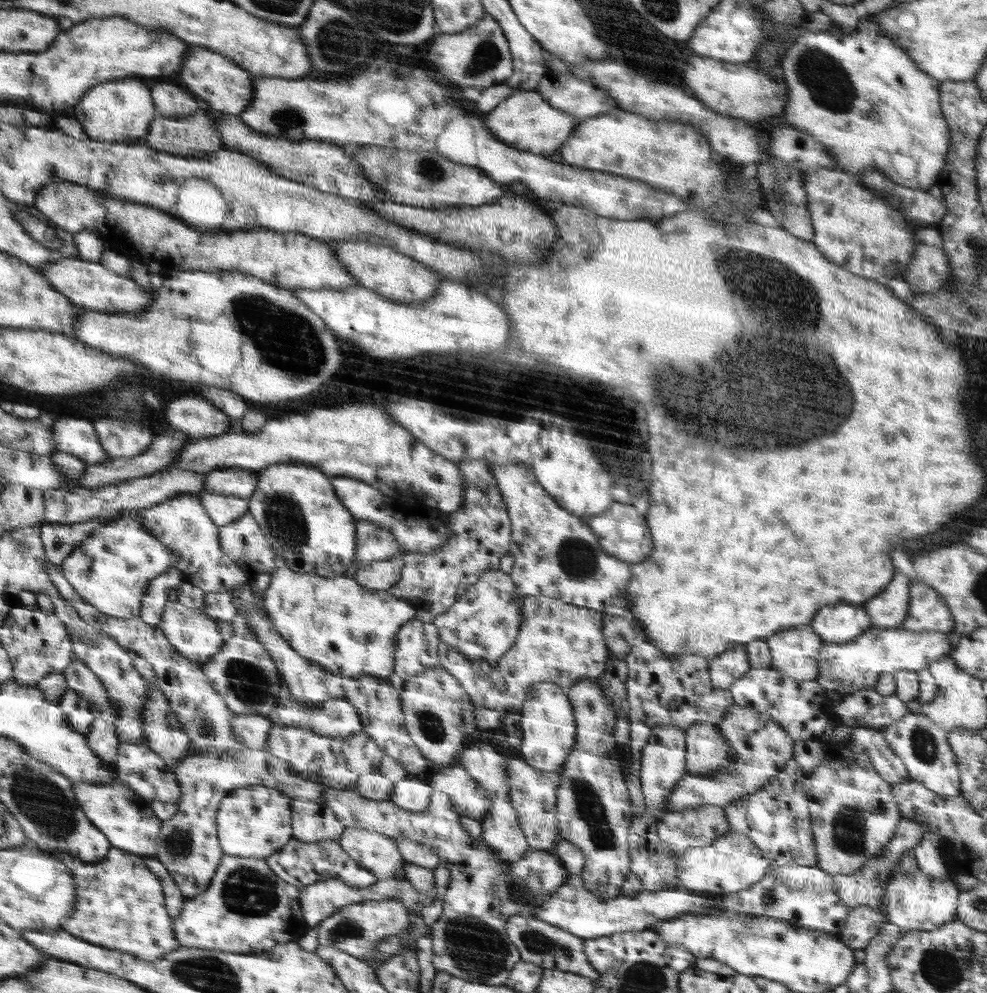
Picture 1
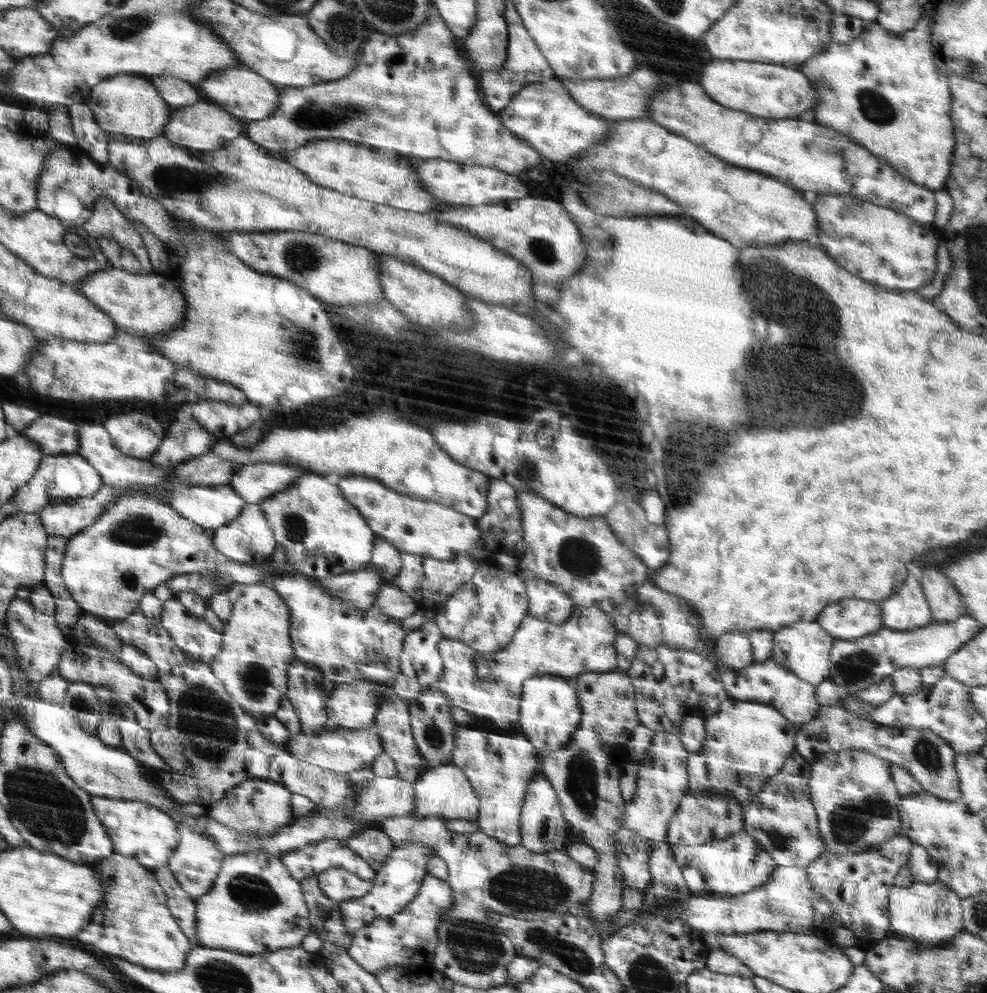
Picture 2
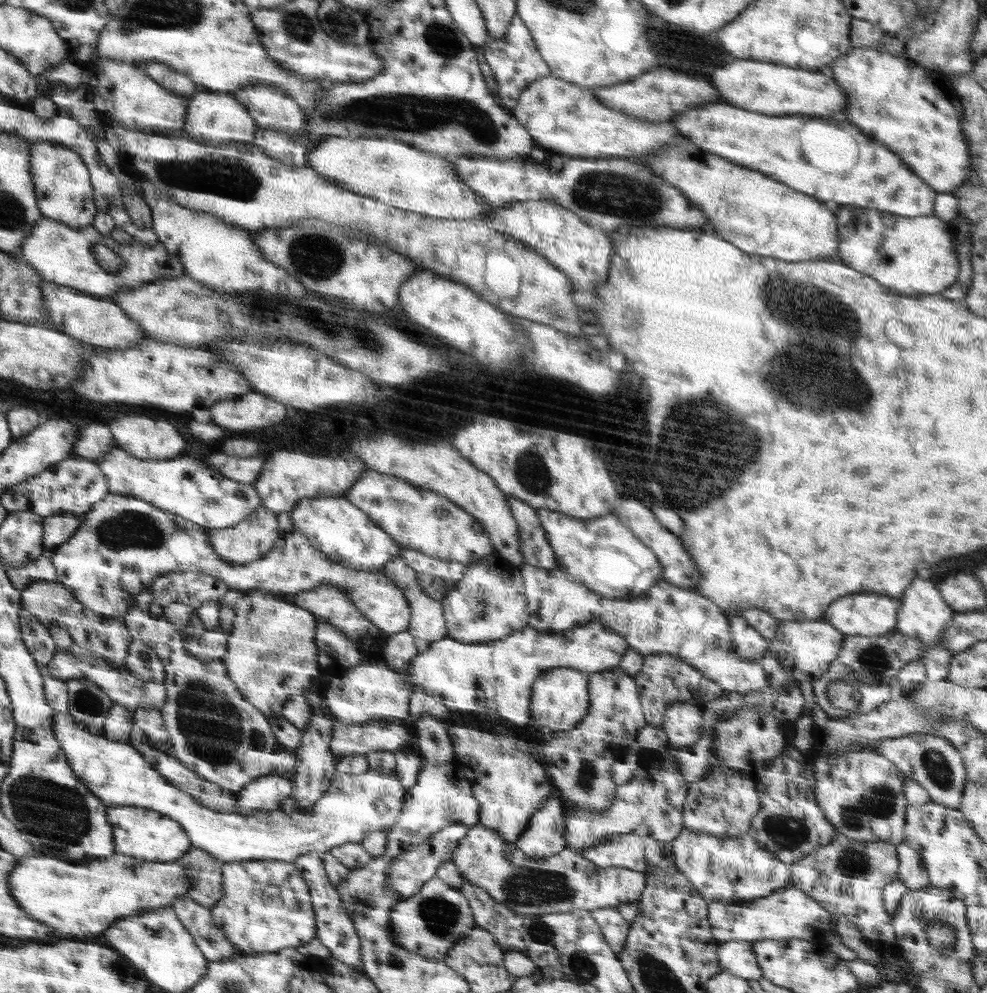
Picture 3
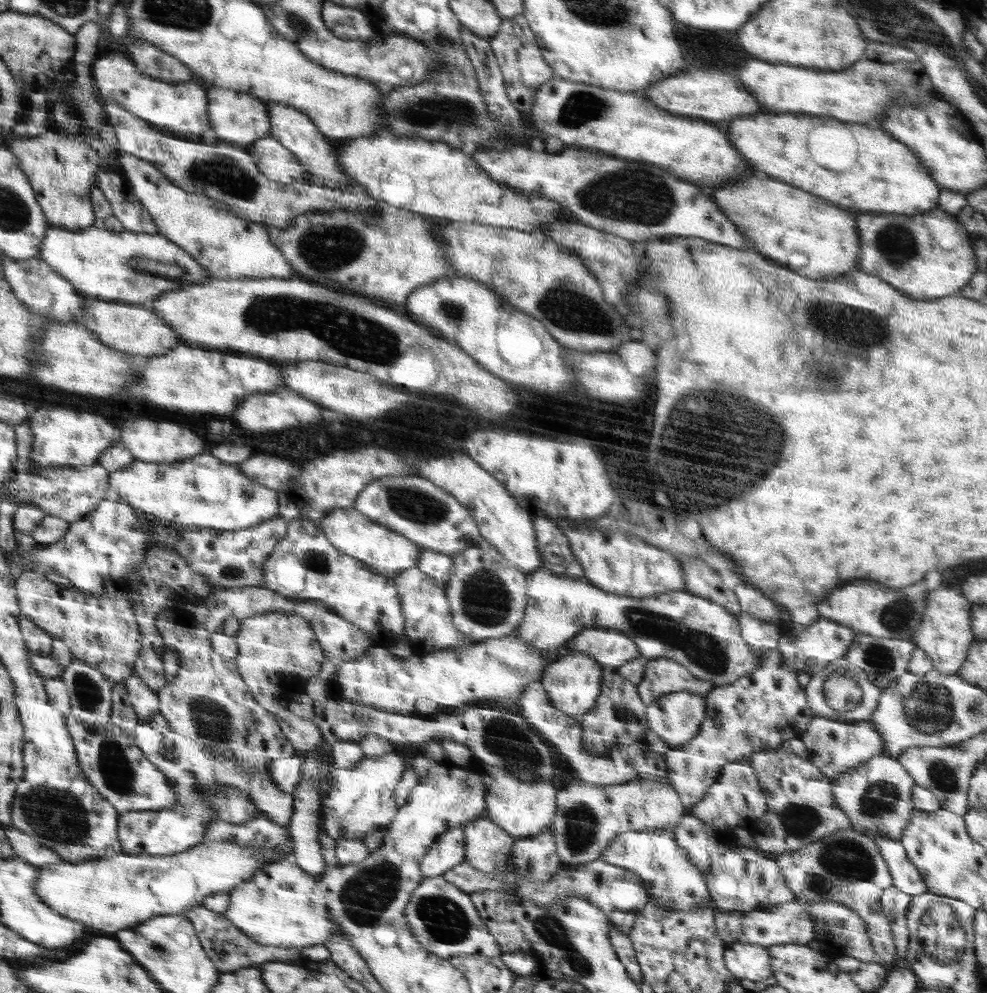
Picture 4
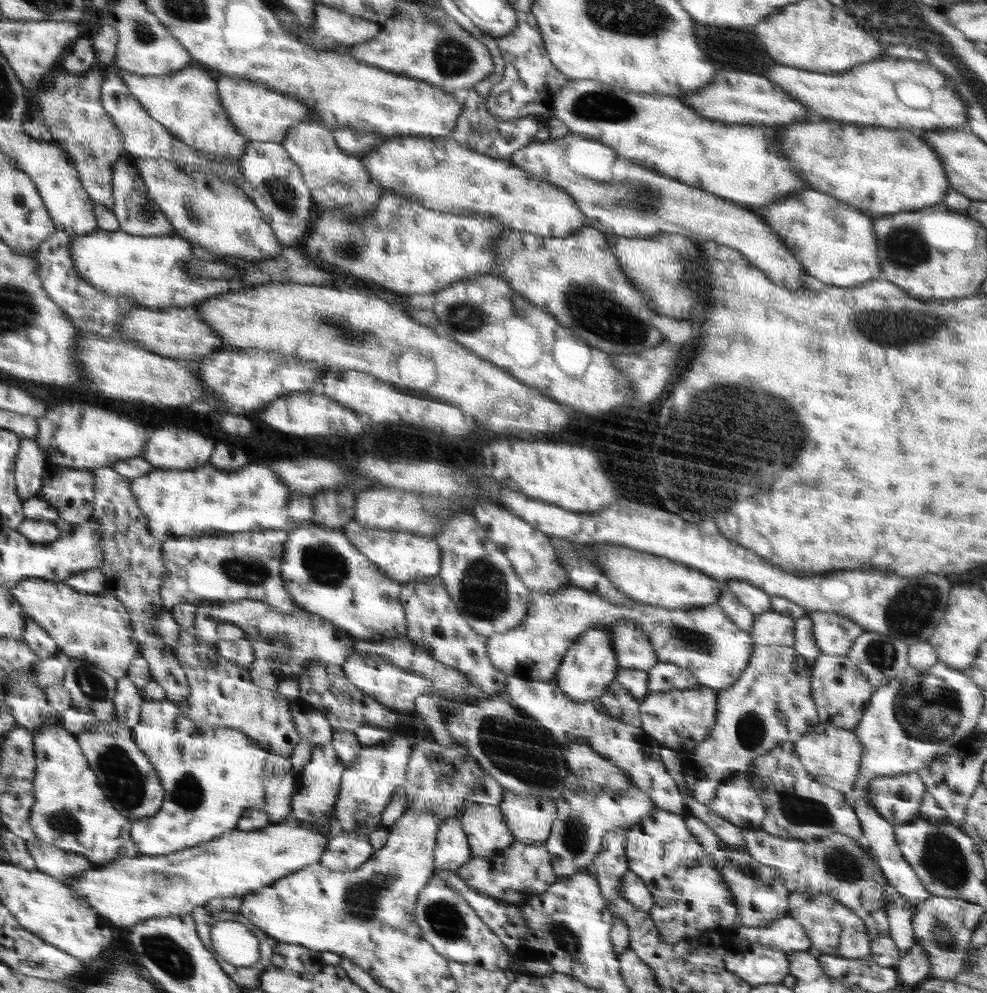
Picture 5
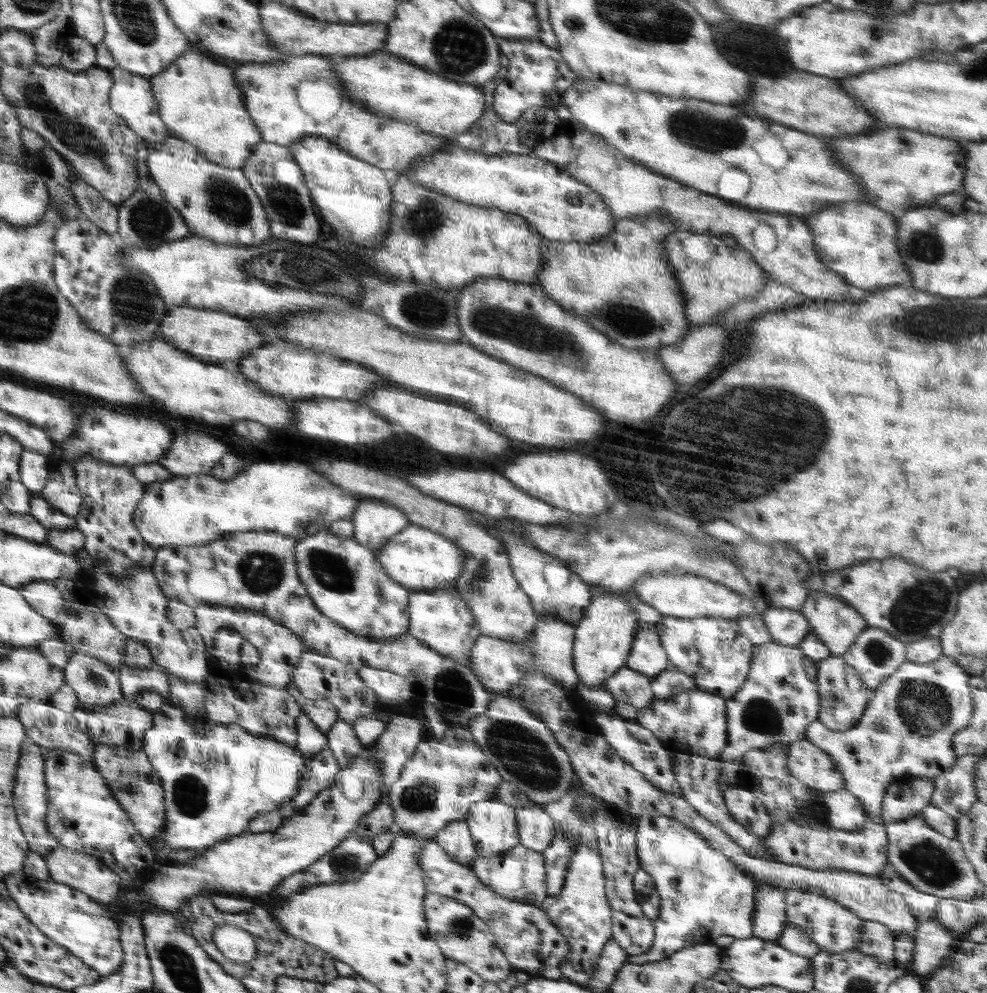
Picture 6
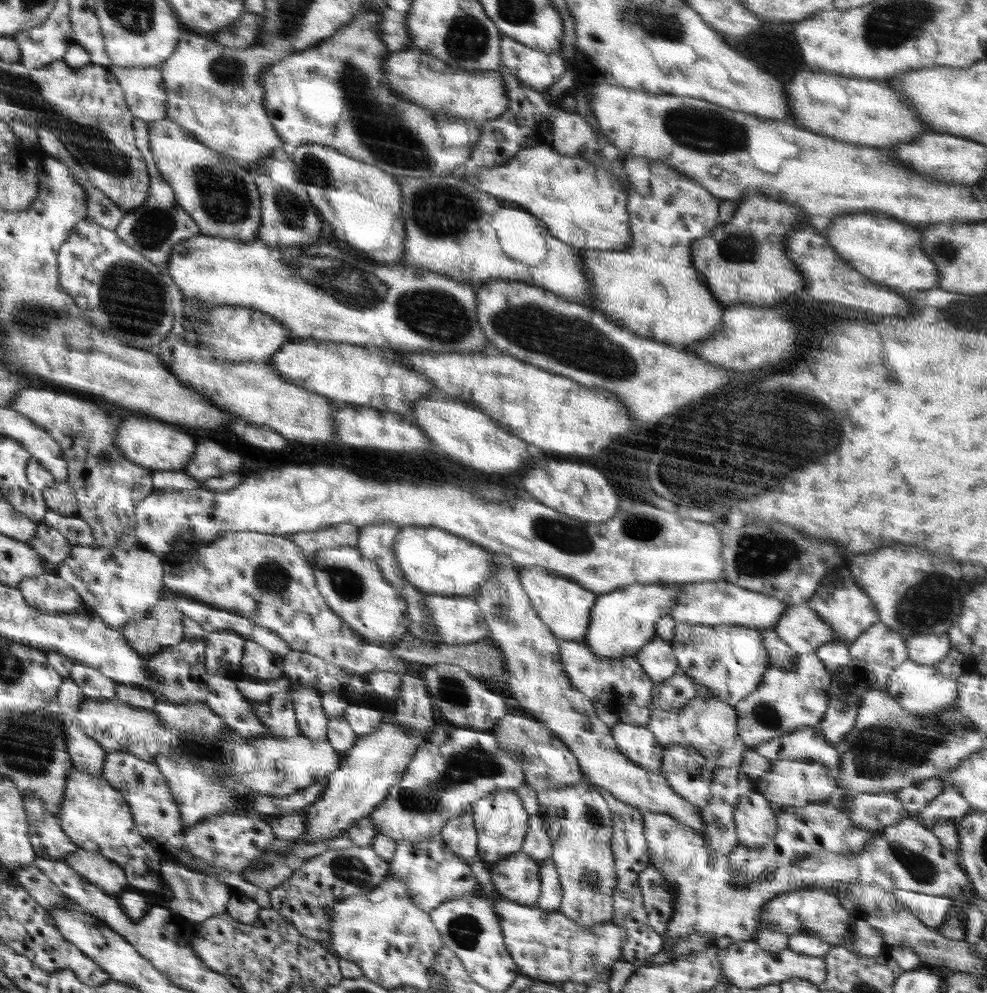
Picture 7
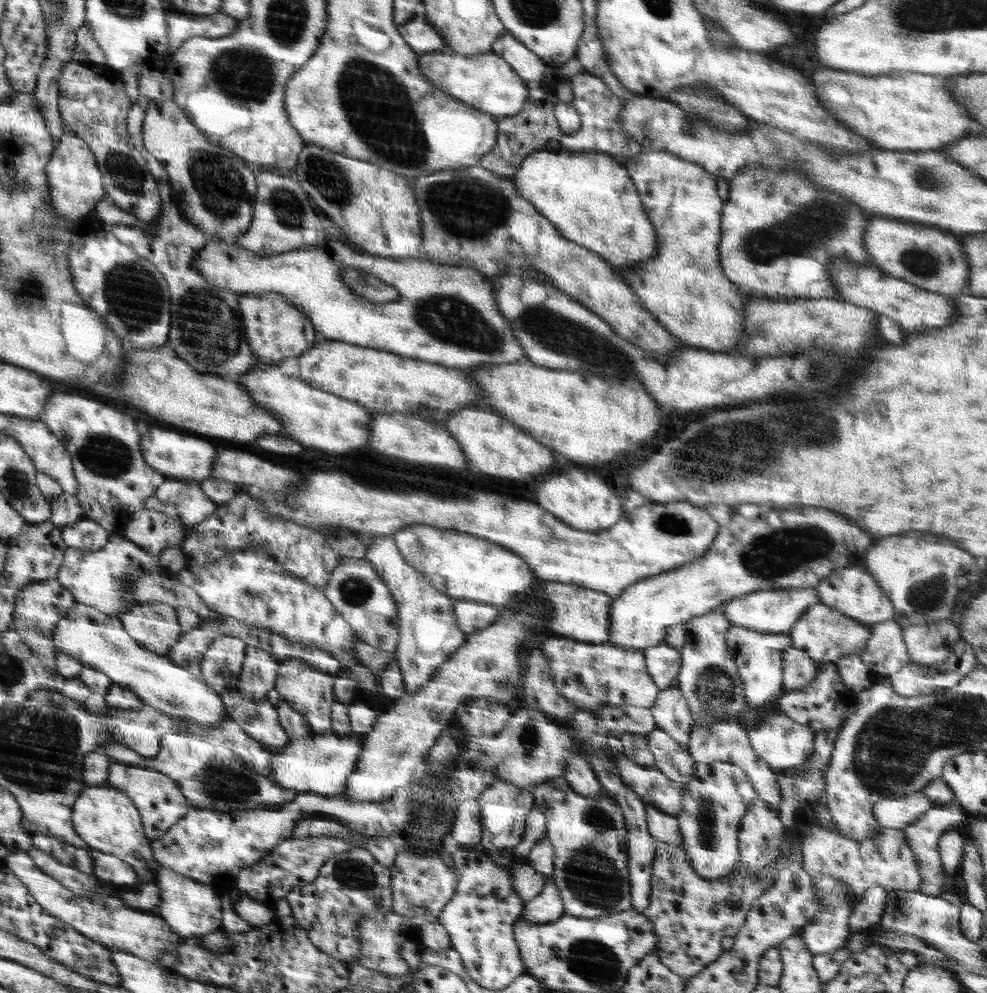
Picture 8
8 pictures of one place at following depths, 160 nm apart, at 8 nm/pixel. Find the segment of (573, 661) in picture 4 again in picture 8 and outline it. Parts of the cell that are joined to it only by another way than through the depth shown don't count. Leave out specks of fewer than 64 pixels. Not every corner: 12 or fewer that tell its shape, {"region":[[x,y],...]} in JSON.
{"region":[[824,508],[732,512],[704,556],[614,597],[610,644],[816,586],[874,536]]}

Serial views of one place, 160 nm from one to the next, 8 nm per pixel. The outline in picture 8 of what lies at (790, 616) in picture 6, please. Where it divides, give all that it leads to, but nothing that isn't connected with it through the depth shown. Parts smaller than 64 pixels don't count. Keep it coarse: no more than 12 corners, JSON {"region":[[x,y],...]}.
{"region":[[818,602],[788,633],[815,662],[859,654],[871,625]]}

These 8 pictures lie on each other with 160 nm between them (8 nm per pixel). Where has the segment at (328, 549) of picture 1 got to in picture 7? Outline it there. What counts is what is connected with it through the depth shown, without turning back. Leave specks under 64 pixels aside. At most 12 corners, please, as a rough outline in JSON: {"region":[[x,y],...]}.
{"region":[[402,527],[393,549],[422,592],[472,597],[497,569],[479,543]]}

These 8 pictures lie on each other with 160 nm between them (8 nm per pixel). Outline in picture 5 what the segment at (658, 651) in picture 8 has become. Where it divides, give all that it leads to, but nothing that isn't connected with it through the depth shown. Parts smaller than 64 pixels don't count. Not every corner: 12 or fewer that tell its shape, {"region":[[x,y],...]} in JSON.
{"region":[[631,620],[611,639],[621,669],[648,672],[660,662]]}

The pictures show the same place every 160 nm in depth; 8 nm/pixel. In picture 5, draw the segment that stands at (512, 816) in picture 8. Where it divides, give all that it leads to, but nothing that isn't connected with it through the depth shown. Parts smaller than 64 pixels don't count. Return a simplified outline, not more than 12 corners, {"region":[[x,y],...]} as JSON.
{"region":[[472,803],[458,819],[476,856],[515,835],[496,806]]}

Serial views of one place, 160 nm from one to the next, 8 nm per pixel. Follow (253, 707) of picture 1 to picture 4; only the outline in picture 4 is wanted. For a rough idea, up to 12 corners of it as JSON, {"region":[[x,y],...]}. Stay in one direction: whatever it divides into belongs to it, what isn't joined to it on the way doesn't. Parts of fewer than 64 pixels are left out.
{"region":[[294,613],[242,620],[236,663],[266,711],[286,709],[326,660]]}

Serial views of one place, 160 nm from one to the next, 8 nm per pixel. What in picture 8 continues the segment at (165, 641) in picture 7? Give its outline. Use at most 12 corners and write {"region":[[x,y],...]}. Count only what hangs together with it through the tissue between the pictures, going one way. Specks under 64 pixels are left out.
{"region":[[136,604],[119,616],[142,648],[166,655],[184,633],[169,604]]}

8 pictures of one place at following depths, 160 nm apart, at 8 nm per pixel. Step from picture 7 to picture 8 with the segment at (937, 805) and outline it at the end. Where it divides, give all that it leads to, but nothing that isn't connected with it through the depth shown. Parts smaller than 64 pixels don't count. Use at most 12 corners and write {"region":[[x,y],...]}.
{"region":[[956,801],[920,814],[902,828],[923,878],[918,892],[940,895],[943,864],[938,841],[963,829]]}

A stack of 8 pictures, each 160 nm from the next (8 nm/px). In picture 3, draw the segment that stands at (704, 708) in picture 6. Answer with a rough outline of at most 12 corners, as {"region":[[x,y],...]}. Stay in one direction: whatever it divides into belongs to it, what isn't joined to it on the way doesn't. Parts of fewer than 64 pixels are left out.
{"region":[[668,706],[662,730],[673,748],[702,737],[700,706]]}

